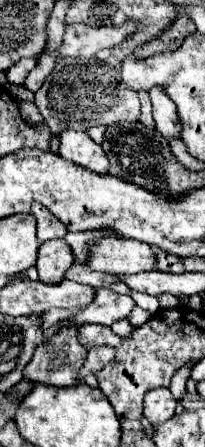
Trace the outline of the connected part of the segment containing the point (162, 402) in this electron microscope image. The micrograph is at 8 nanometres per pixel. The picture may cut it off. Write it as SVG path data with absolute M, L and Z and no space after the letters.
M158 387L144 395L144 415L150 423L164 423L174 415L176 399L168 387Z

